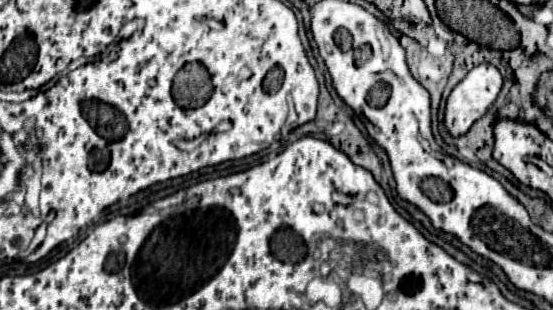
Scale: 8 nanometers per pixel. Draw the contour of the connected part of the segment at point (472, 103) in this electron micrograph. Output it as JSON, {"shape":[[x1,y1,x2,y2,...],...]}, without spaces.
{"shape":[[482,63,468,71,468,75,454,87,446,103,446,129,458,137,468,133,472,123,480,119,496,101,500,91,502,75,490,65]]}

